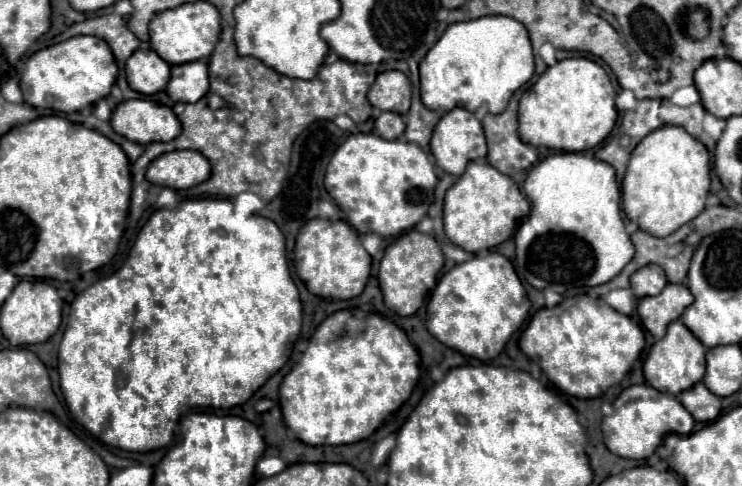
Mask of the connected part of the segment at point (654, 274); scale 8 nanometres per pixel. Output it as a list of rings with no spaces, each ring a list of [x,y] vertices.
[[[648,264],[630,276],[630,284],[632,284],[632,292],[636,294],[636,298],[644,298],[644,296],[660,294],[662,288],[668,284],[668,280],[660,266]]]

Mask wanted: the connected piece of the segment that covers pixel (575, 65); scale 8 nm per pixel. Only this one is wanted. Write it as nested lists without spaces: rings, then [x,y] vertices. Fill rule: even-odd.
[[[566,58],[550,66],[538,82],[526,90],[520,98],[520,108],[518,108],[518,134],[520,140],[532,146],[546,146],[552,150],[564,150],[564,152],[582,152],[588,148],[598,146],[614,128],[618,112],[614,106],[616,92],[610,84],[608,74],[604,68],[588,58]]]

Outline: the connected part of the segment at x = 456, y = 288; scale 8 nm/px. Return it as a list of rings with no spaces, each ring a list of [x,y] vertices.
[[[486,252],[468,262],[456,264],[440,278],[428,302],[426,326],[428,332],[448,348],[478,360],[492,360],[504,350],[510,336],[524,324],[528,312],[530,300],[514,272],[512,262],[498,252]]]

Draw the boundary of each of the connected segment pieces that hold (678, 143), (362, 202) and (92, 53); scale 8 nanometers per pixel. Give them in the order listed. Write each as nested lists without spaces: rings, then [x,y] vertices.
[[[662,126],[650,132],[630,156],[622,180],[622,210],[644,232],[662,238],[704,210],[708,190],[710,156],[706,146],[680,126]]]
[[[352,134],[334,152],[326,168],[324,186],[342,208],[348,222],[360,232],[374,232],[382,238],[414,228],[434,200],[438,178],[434,164],[418,144],[404,140],[384,140],[374,134]]]
[[[74,36],[34,52],[20,78],[24,102],[34,108],[50,108],[56,112],[78,112],[110,94],[118,66],[110,48],[98,36]]]

